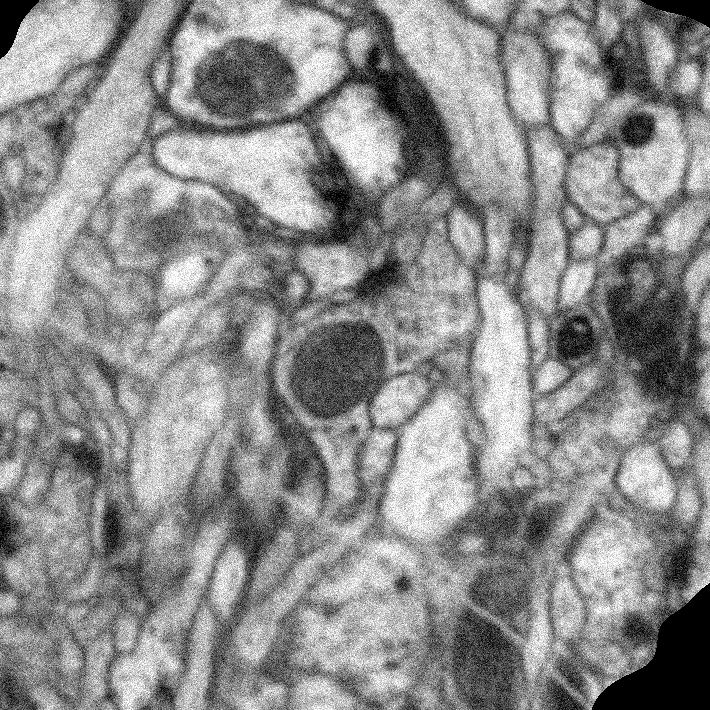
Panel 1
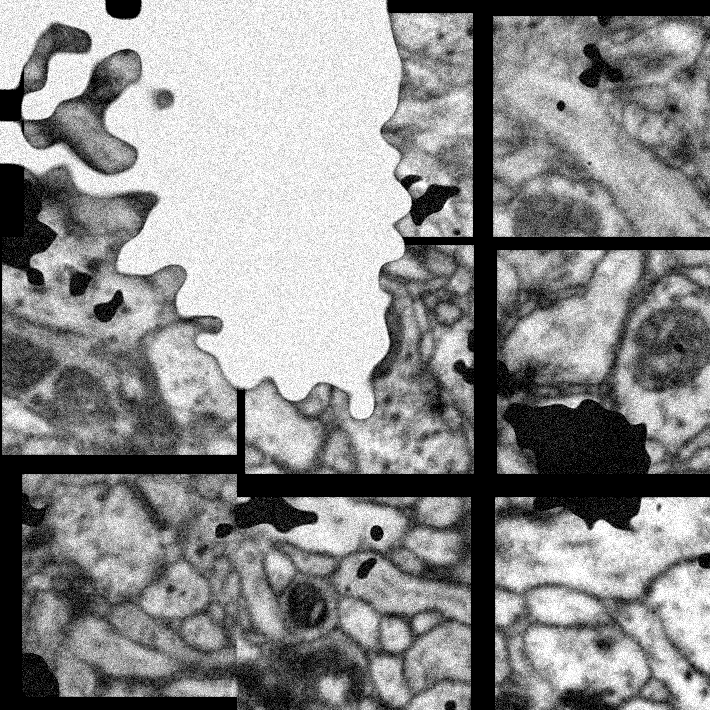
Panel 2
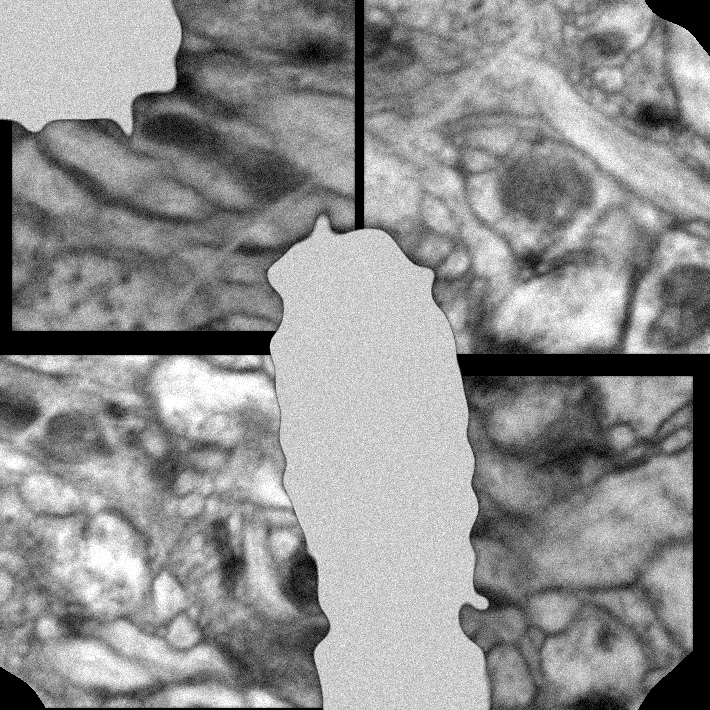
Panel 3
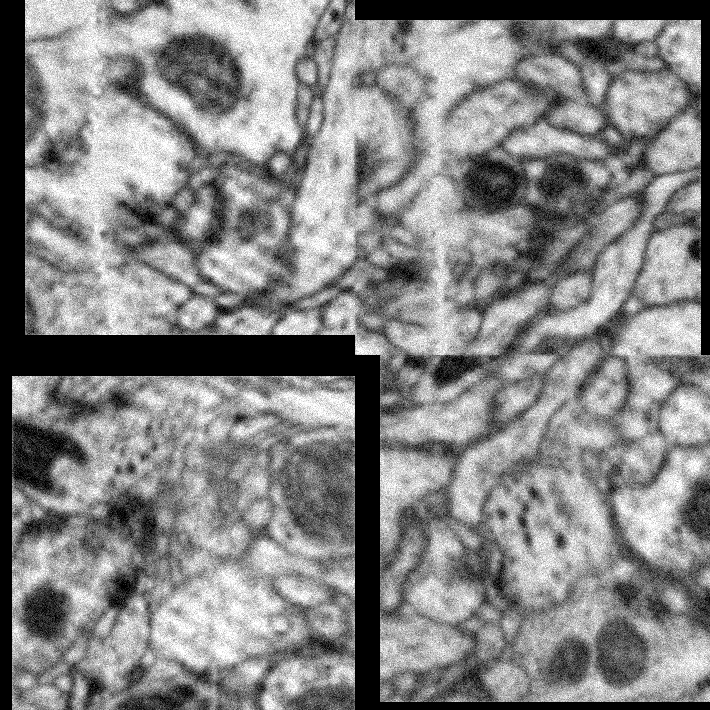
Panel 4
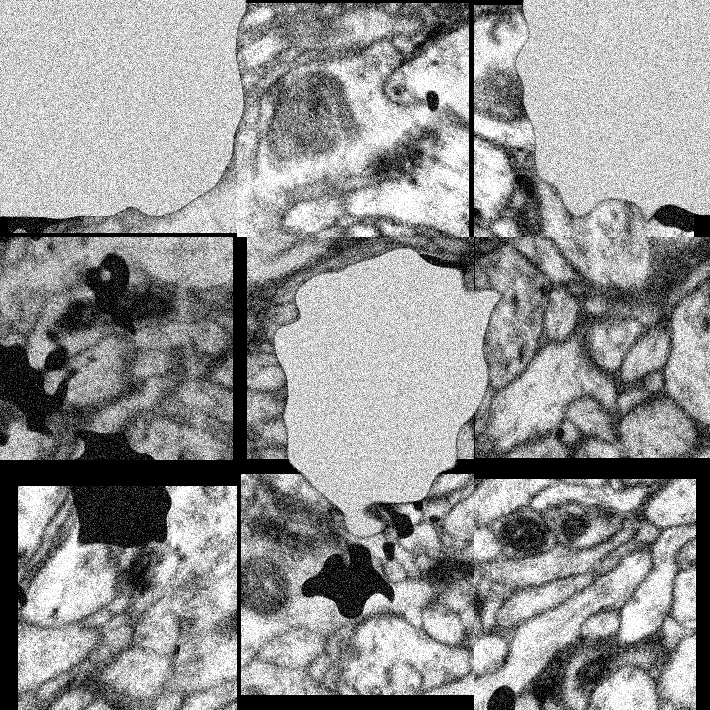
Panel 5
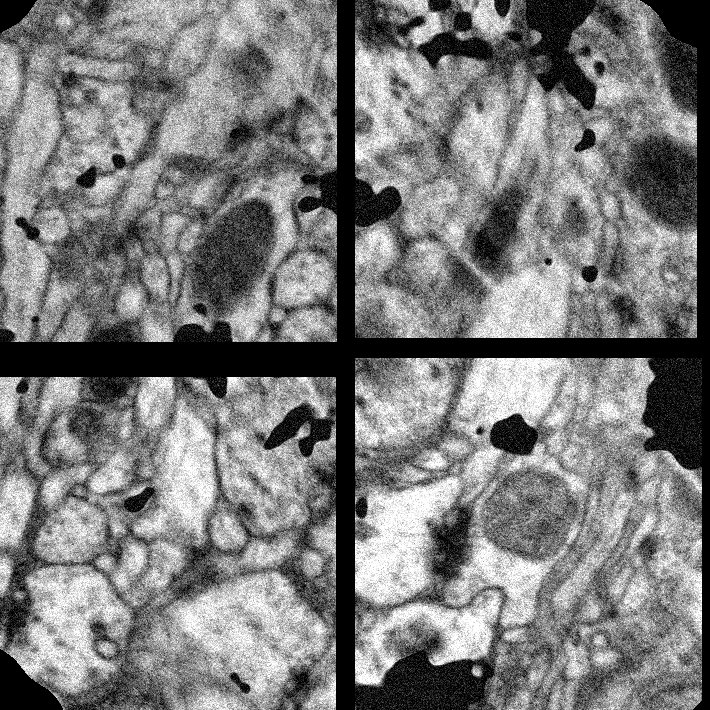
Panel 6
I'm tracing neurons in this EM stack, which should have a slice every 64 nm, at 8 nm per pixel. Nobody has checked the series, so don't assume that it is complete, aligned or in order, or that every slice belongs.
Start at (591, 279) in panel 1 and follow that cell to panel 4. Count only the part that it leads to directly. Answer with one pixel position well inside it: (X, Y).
(543, 141)

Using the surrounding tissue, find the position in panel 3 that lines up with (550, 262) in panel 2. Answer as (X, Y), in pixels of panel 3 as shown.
(542, 229)

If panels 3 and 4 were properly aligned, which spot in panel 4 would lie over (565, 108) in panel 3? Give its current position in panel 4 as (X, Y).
(288, 405)

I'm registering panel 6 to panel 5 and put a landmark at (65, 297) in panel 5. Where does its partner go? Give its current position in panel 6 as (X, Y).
(545, 183)

